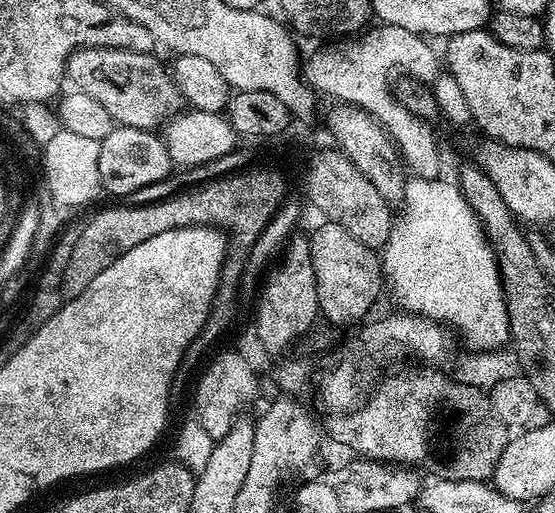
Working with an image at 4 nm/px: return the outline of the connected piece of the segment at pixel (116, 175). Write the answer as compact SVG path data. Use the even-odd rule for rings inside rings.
M116 125L104 139L99 140L98 168L102 190L111 195L131 195L159 183L173 170L166 142L155 131Z

